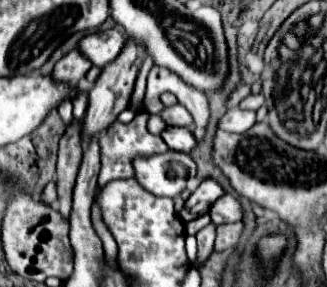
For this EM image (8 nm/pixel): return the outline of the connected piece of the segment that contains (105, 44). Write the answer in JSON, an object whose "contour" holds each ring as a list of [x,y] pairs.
{"contour":[[[118,28],[112,30],[104,30],[104,32],[94,32],[94,34],[86,34],[80,42],[78,42],[78,50],[98,68],[106,66],[108,62],[112,62],[122,46],[126,42],[126,36],[118,32]]]}

